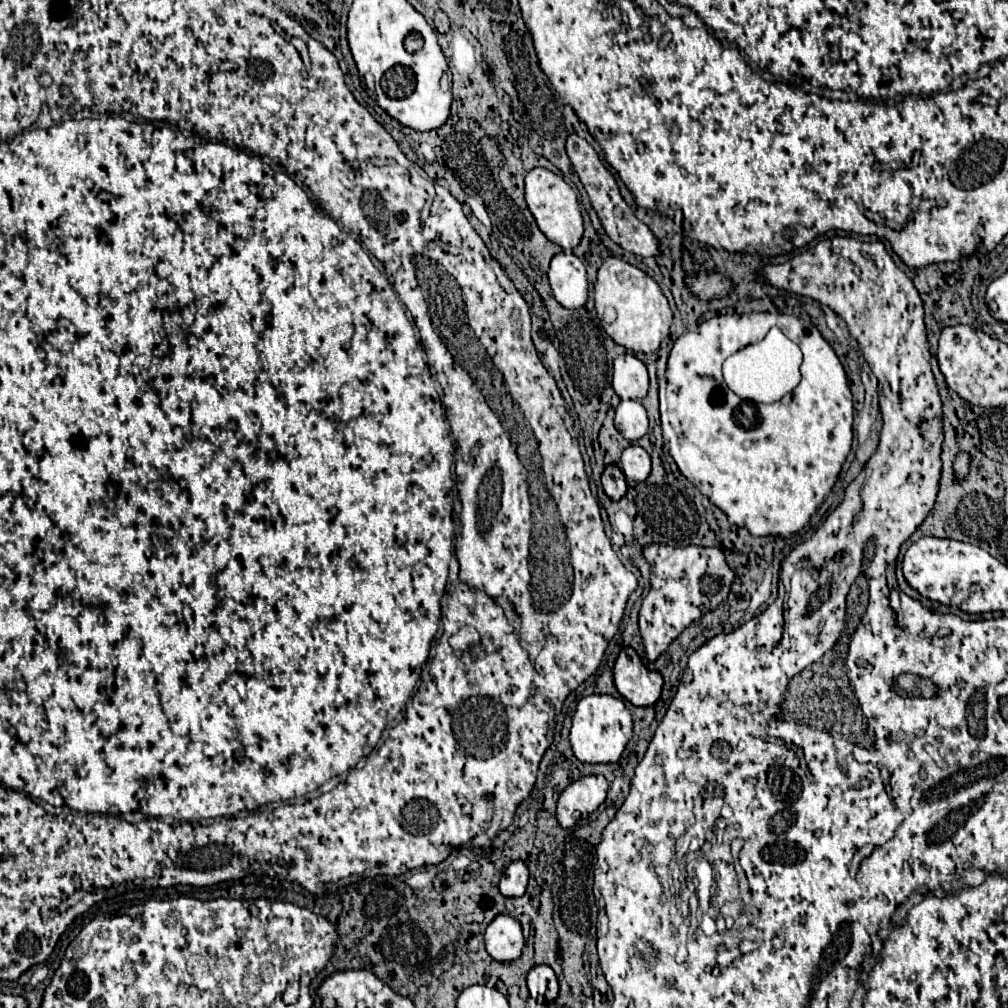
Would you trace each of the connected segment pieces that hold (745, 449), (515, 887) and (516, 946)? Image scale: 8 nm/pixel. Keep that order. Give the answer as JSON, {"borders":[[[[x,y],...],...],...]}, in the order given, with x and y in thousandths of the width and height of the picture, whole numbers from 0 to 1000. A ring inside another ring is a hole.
{"borders":[[[[716,313],[702,316],[690,328],[675,332],[663,354],[661,375],[653,376],[653,391],[658,435],[677,471],[712,505],[716,505],[726,521],[738,523],[750,533],[782,533],[802,521],[804,513],[825,487],[845,443],[847,404],[837,364],[813,328],[804,318],[790,313]],[[766,322],[774,324],[778,332],[796,346],[796,378],[782,392],[782,402],[744,400],[746,408],[740,410],[738,398],[722,388],[722,382],[718,380],[716,360],[730,350],[730,346],[738,346],[740,342],[754,338]]],[[[508,854],[498,872],[496,872],[496,886],[500,890],[518,890],[524,878],[524,860],[520,854]]],[[[492,908],[480,926],[482,943],[492,953],[510,953],[520,939],[516,914],[506,908]]]]}

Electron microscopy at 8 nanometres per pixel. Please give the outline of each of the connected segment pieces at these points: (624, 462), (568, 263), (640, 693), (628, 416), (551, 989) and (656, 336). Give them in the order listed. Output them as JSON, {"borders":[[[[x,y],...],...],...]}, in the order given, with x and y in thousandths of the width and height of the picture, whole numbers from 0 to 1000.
{"borders":[[[[625,441],[617,449],[615,463],[617,463],[621,475],[635,477],[635,475],[641,475],[645,469],[645,453],[635,441]]],[[[558,249],[548,255],[544,277],[550,295],[558,305],[571,307],[581,301],[583,297],[581,265],[567,249]]],[[[619,642],[609,660],[609,678],[613,688],[627,699],[649,699],[657,686],[657,670],[643,666],[627,642]]],[[[615,398],[609,420],[623,438],[633,438],[643,430],[643,412],[635,398]]],[[[530,957],[524,963],[524,981],[534,995],[550,993],[554,989],[554,971],[544,957]]],[[[603,255],[593,267],[593,277],[589,281],[589,297],[593,309],[599,309],[601,305],[611,307],[611,318],[605,320],[601,328],[613,342],[631,350],[653,348],[655,338],[663,332],[663,324],[667,320],[667,307],[655,283],[645,273],[617,257]]]]}

